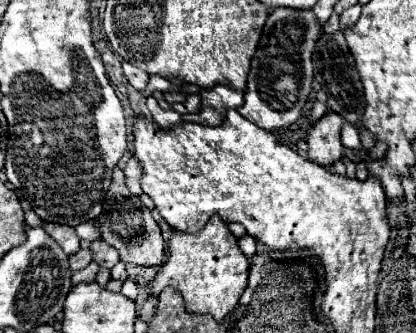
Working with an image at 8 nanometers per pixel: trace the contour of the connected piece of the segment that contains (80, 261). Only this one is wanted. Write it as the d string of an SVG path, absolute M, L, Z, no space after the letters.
M84 248L84 250L78 250L76 254L68 256L68 264L70 264L72 272L76 272L76 270L82 270L82 268L86 268L86 266L90 264L90 260L92 260L92 252L90 252L88 248Z

